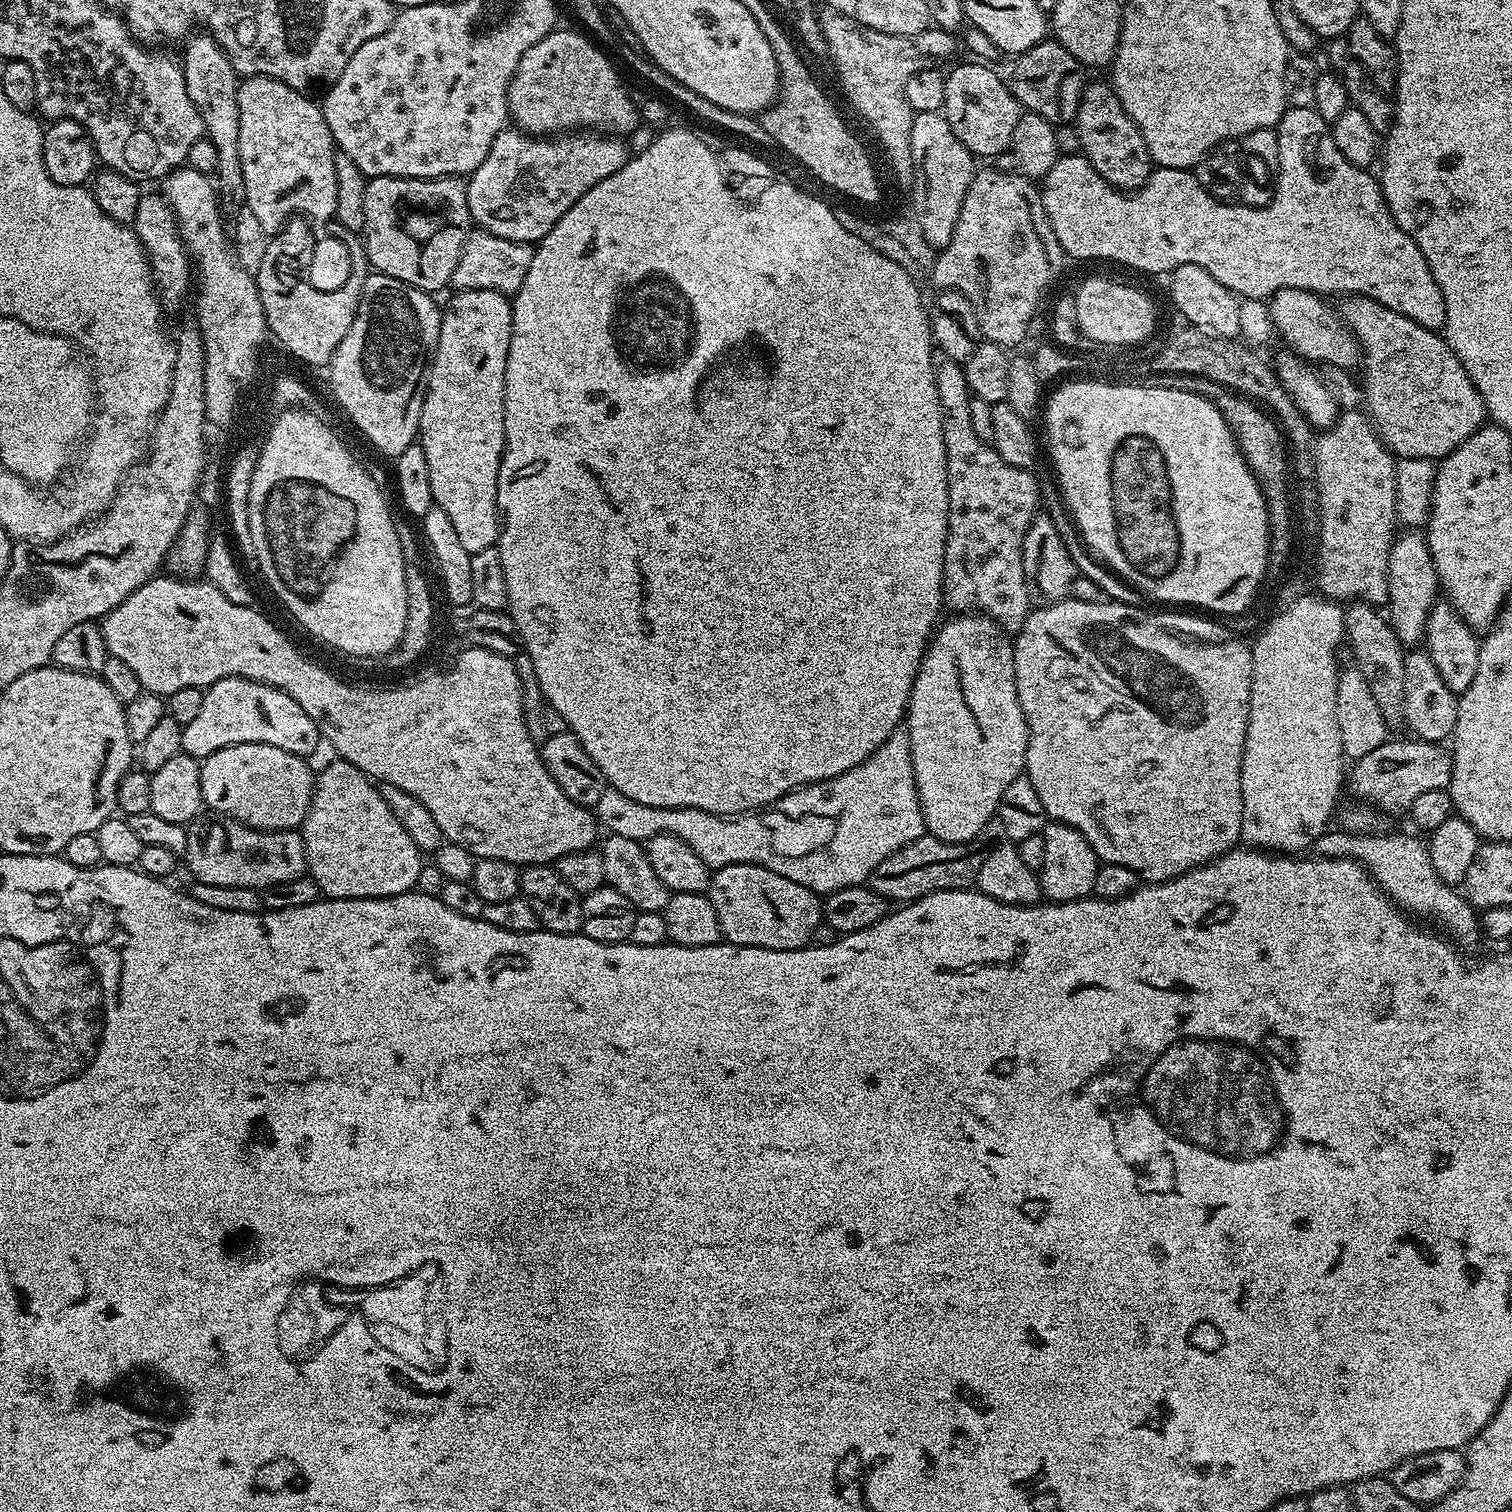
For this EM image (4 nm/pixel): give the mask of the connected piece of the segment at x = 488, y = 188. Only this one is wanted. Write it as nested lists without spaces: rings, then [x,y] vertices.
[[[505,130],[498,133],[494,138],[494,146],[490,146],[490,154],[486,154],[486,162],[482,162],[482,166],[478,166],[478,170],[471,172],[466,180],[468,186],[468,205],[470,206],[473,225],[477,229],[494,234],[498,238],[506,238],[510,242],[535,245],[543,240],[546,234],[550,234],[550,230],[560,221],[562,214],[566,214],[566,210],[570,210],[570,206],[574,206],[574,202],[578,202],[578,198],[582,198],[582,194],[586,194],[586,190],[590,190],[598,182],[602,182],[602,178],[610,178],[610,174],[617,172],[628,161],[630,151],[628,152],[627,146],[620,140],[623,139],[619,135],[605,134],[600,130],[573,130],[567,134],[557,135],[555,138],[537,138],[519,130]]]

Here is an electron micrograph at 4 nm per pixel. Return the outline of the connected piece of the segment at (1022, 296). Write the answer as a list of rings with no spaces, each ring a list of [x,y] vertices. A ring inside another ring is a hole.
[[[985,166],[984,169],[977,171],[970,182],[970,190],[966,190],[966,198],[962,202],[962,210],[958,214],[958,222],[954,226],[954,234],[945,248],[939,249],[936,261],[930,264],[930,280],[932,276],[933,289],[951,290],[961,292],[966,298],[970,298],[970,306],[974,306],[974,314],[978,318],[981,337],[987,343],[1009,346],[1008,344],[1020,344],[1028,336],[1028,327],[1032,324],[1032,315],[1036,312],[1036,307],[1040,304],[1040,299],[1044,296],[1044,291],[1052,284],[1052,279],[1064,268],[1066,253],[1064,247],[1058,242],[1054,230],[1048,221],[1048,215],[1044,209],[1044,198],[1041,189],[1027,176],[1021,176],[1019,171],[1003,172],[991,166]]]

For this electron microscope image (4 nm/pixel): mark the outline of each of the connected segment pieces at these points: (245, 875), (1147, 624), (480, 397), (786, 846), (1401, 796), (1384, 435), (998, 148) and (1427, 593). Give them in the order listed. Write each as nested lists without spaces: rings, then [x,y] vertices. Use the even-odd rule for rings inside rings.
[[[212,819],[216,820],[209,824],[196,822],[188,828],[188,845],[182,857],[199,883],[263,890],[278,886],[278,882],[294,882],[294,878],[307,873],[308,859],[299,831],[263,832],[261,828],[251,828],[236,820]]]
[[[1065,598],[1049,603],[1048,608],[1033,607],[1029,611],[1026,622],[1020,631],[1015,633],[1012,649],[1014,650],[1014,678],[1018,686],[1018,702],[1022,706],[1022,714],[1028,720],[1028,749],[1024,759],[1024,772],[1034,782],[1034,791],[1042,801],[1042,806],[1046,806],[1046,814],[1049,821],[1066,826],[1074,826],[1086,842],[1094,850],[1094,854],[1105,864],[1117,864],[1128,867],[1136,872],[1141,881],[1150,884],[1160,884],[1163,880],[1172,880],[1175,876],[1181,876],[1192,868],[1201,868],[1202,865],[1217,860],[1225,852],[1231,852],[1233,848],[1241,843],[1240,831],[1242,830],[1242,754],[1244,753],[1244,743],[1246,742],[1246,730],[1248,729],[1248,707],[1250,706],[1250,686],[1252,685],[1252,650],[1247,643],[1239,644],[1236,638],[1231,638],[1221,644],[1201,643],[1198,640],[1187,639],[1175,632],[1170,632],[1155,619],[1148,617],[1140,608],[1135,608],[1132,604],[1115,604],[1107,598],[1095,600],[1094,602],[1082,602]]]
[[[460,290],[456,297],[442,308],[440,318],[440,333],[436,350],[432,353],[432,362],[428,366],[428,378],[424,389],[424,401],[420,411],[420,431],[418,442],[426,454],[426,467],[430,470],[430,490],[432,491],[432,503],[437,508],[446,510],[454,531],[462,541],[462,547],[467,552],[477,552],[487,548],[497,547],[501,522],[500,507],[498,506],[498,470],[500,460],[504,457],[504,383],[506,382],[506,362],[510,354],[510,338],[512,337],[512,300],[502,295],[498,290]]]
[[[904,730],[892,732],[890,738],[886,738],[886,742],[882,742],[882,746],[878,746],[878,750],[874,750],[874,754],[866,758],[866,762],[846,770],[846,774],[795,788],[768,807],[744,812],[740,816],[719,816],[693,808],[642,806],[642,802],[626,798],[626,794],[611,786],[605,787],[602,798],[598,798],[594,815],[599,827],[603,831],[605,828],[605,833],[641,842],[658,834],[674,834],[682,838],[682,842],[686,842],[686,846],[690,846],[690,850],[694,850],[694,854],[698,854],[698,858],[702,858],[702,862],[710,870],[731,864],[757,864],[766,870],[774,870],[774,874],[782,874],[782,878],[790,878],[790,882],[798,882],[798,886],[806,886],[817,894],[863,885],[874,866],[878,866],[878,862],[890,858],[890,854],[906,847],[926,832],[914,782],[910,738]]]
[[[1390,738],[1351,765],[1350,784],[1352,780],[1352,792],[1360,802],[1367,802],[1376,810],[1404,814],[1426,790],[1442,790],[1451,784],[1451,751],[1440,742],[1407,739]]]
[[[1348,296],[1338,304],[1340,317],[1348,329],[1356,335],[1362,349],[1362,400],[1366,411],[1380,434],[1380,440],[1393,456],[1406,458],[1426,458],[1439,462],[1449,456],[1470,434],[1484,427],[1484,403],[1486,397],[1476,387],[1473,373],[1450,350],[1448,341],[1439,331],[1418,326],[1410,318],[1374,302],[1369,296]]]
[[[960,64],[946,75],[946,98],[942,109],[950,122],[950,130],[958,134],[958,142],[970,150],[973,157],[990,158],[1011,149],[1014,126],[1022,115],[1020,103],[1012,95],[1011,87],[988,64]]]
[[[1404,530],[1393,539],[1388,563],[1388,581],[1390,590],[1386,616],[1394,634],[1398,634],[1401,644],[1405,646],[1419,645],[1416,643],[1419,640],[1421,643],[1428,635],[1428,619],[1432,607],[1438,602],[1438,593],[1441,591],[1440,579],[1434,570],[1434,558],[1430,554],[1423,531]]]

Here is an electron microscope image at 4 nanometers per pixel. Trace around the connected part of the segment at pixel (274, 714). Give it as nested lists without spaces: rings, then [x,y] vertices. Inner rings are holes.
[[[241,676],[222,678],[211,684],[205,691],[194,722],[183,725],[183,729],[182,751],[197,758],[209,756],[219,748],[229,748],[232,744],[278,746],[278,750],[308,758],[322,744],[314,718],[310,718],[310,714],[306,714],[306,710],[290,698],[290,694]]]

